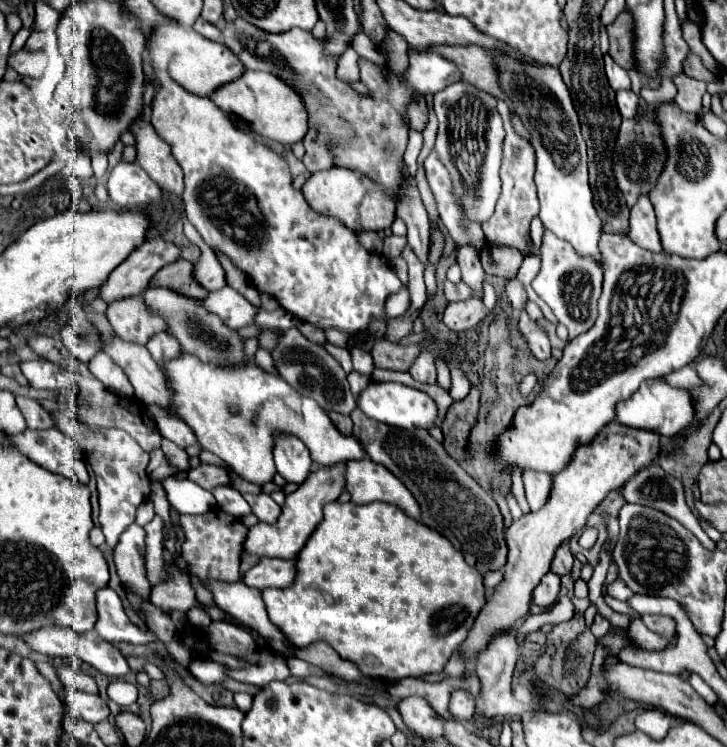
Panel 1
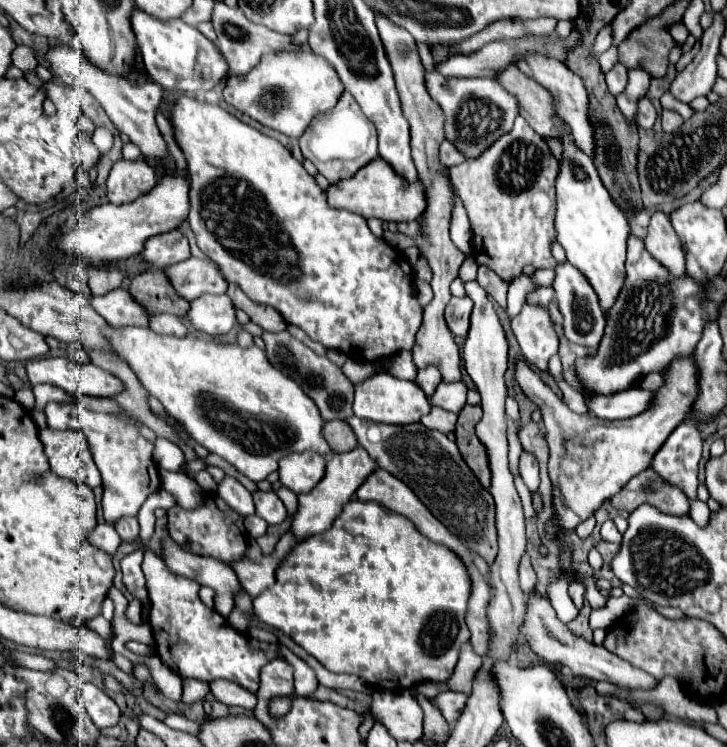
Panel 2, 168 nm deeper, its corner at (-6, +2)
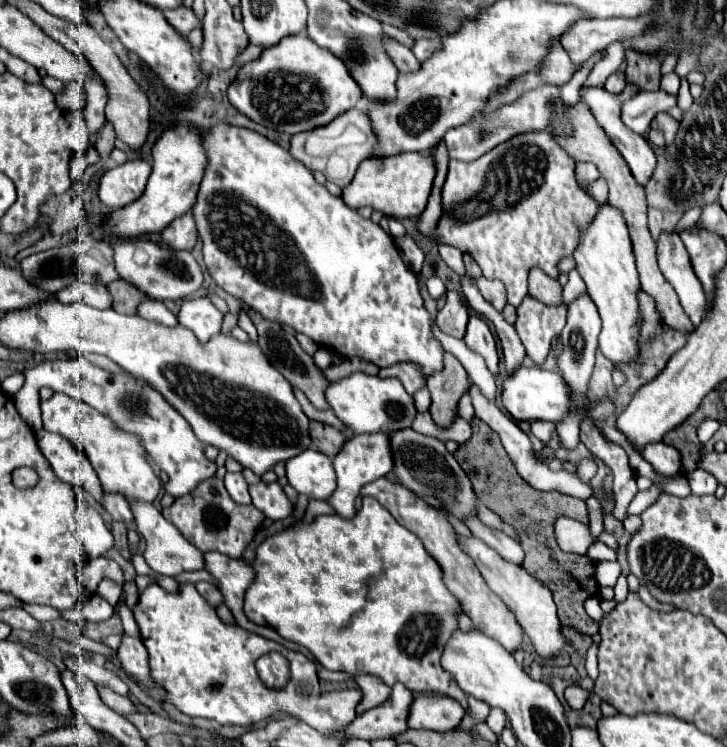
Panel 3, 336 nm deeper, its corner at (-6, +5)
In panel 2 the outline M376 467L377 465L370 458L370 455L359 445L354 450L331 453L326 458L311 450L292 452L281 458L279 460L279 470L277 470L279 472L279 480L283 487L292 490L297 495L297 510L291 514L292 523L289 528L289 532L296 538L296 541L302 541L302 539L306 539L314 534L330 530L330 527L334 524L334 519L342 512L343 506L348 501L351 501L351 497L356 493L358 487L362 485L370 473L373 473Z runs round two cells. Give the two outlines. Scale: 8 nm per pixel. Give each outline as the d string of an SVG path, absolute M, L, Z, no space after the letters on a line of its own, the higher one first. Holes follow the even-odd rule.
M359 445L354 450L331 453L327 456L324 477L310 492L297 494L297 510L291 514L292 523L289 528L289 532L296 538L296 541L302 541L314 534L330 530L334 519L342 512L343 506L351 501L351 497L356 493L358 487L370 473L373 473L376 467L377 465L370 455Z
M311 450L292 452L279 460L279 480L295 494L310 492L325 473L326 458Z

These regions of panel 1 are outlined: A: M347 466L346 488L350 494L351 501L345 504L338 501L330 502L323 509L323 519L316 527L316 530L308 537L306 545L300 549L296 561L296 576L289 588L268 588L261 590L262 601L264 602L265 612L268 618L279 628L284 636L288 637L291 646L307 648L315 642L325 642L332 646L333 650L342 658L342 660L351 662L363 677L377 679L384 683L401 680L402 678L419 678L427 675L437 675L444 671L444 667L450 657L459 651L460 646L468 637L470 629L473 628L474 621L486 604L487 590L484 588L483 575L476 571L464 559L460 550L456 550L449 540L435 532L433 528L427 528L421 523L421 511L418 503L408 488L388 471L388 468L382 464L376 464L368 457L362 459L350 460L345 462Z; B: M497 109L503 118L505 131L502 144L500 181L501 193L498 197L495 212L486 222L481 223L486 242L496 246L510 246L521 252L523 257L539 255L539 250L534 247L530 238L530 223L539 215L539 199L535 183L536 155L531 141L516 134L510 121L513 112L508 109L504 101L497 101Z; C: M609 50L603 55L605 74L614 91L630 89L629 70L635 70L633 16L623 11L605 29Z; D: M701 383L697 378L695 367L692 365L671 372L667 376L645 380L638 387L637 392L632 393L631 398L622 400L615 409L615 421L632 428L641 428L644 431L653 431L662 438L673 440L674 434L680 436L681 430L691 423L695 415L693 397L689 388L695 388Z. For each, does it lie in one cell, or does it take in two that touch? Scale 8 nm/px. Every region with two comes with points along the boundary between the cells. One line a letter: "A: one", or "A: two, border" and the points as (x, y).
A: two, border (350, 501), (358, 504), (377, 500), (392, 503), (420, 522)
B: one
C: two, border (606, 53), (617, 63), (627, 71)
D: two, border (660, 379), (674, 387), (688, 390)

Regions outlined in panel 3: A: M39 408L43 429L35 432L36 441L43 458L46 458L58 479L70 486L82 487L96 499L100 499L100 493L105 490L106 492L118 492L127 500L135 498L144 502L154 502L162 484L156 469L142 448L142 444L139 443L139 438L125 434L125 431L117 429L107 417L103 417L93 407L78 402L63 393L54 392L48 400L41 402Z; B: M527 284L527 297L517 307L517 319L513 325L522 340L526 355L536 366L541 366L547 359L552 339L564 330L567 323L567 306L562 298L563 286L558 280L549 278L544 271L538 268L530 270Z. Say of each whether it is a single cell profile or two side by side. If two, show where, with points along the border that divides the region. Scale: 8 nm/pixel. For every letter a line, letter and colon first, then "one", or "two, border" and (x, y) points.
A: two, border (43, 428), (60, 434), (75, 446), (90, 463), (102, 490)
B: two, border (527, 296), (536, 298), (545, 304), (565, 305)

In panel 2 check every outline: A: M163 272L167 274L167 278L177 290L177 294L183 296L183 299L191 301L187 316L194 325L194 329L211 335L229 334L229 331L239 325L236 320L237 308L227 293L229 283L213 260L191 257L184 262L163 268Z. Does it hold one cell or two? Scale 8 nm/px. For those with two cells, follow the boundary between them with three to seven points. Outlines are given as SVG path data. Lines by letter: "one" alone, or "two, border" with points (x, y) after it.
A: two, border (226, 293), (202, 293), (191, 301)

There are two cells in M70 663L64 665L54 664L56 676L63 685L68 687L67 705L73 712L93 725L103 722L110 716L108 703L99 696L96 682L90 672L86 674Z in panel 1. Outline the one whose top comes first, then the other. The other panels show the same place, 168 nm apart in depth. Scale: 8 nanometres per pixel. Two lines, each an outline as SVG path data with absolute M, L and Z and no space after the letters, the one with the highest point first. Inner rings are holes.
M70 663L64 665L54 664L56 676L58 676L60 682L68 687L68 689L77 688L90 694L97 694L97 684L92 679L90 672L86 671L86 674L84 674L82 670L78 670L78 668L69 665Z
M77 688L68 689L67 703L73 712L93 725L103 722L110 716L108 703L97 694L90 694Z

